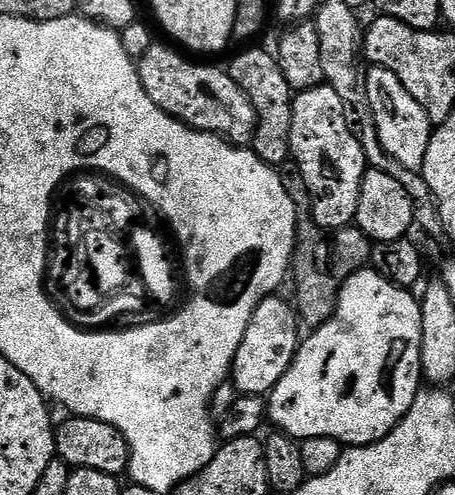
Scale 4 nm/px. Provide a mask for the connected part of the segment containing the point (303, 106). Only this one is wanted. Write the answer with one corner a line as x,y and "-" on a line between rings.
325,82
313,90
298,93
291,105
293,126
290,159
293,164
295,160
299,176
307,187
307,196
311,199
310,219
319,230
352,227
355,224
361,182
369,165
361,150
361,142
353,138
353,130
349,130
349,122
345,122
345,106
341,106
337,90

